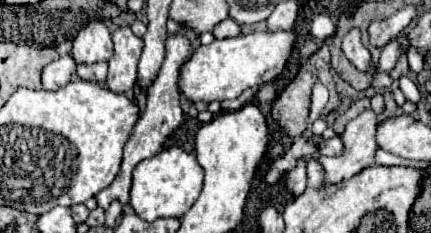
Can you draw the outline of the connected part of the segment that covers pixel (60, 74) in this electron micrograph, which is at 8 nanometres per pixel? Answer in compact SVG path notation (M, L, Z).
M65 55L65 57L49 63L43 69L43 87L47 91L57 91L57 89L65 87L71 81L73 71L75 71L73 55Z

